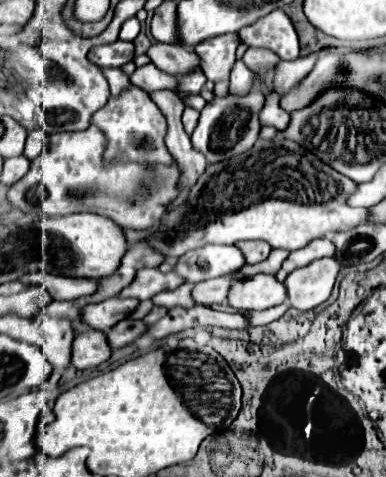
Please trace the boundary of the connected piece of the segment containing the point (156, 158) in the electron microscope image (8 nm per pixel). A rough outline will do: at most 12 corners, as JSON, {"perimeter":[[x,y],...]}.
{"perimeter":[[136,85],[92,115],[104,161],[170,165],[164,115]]}

